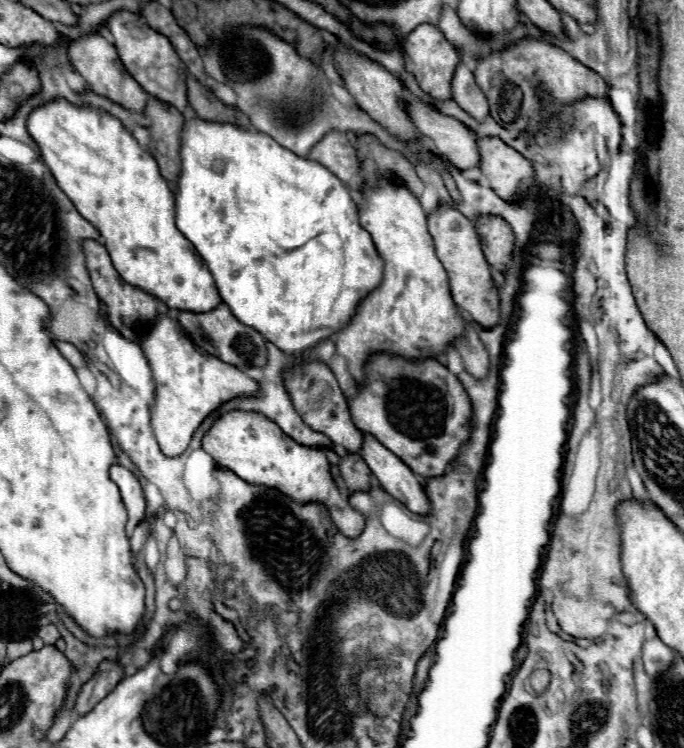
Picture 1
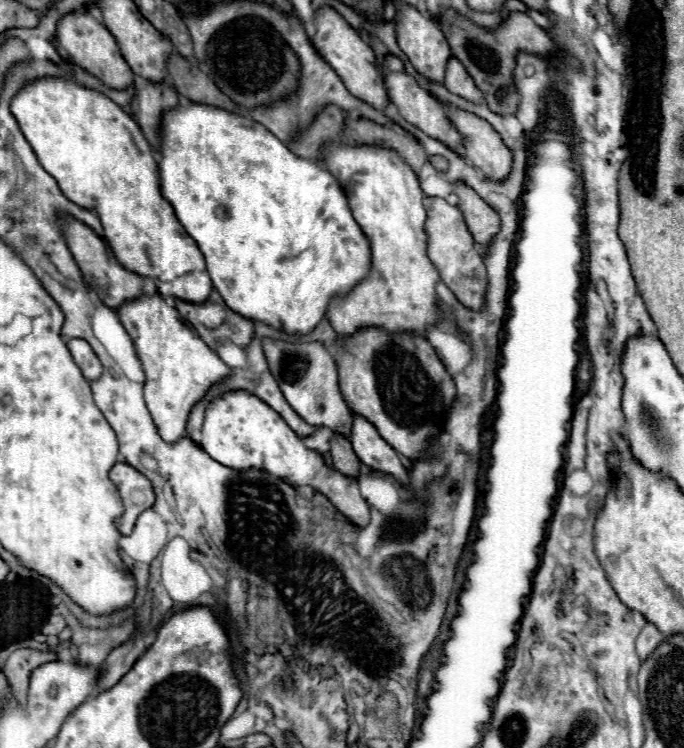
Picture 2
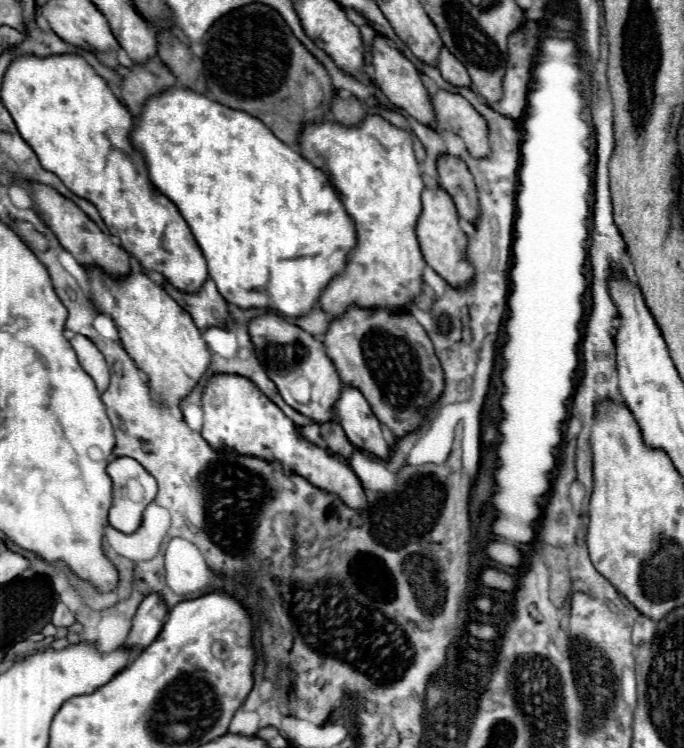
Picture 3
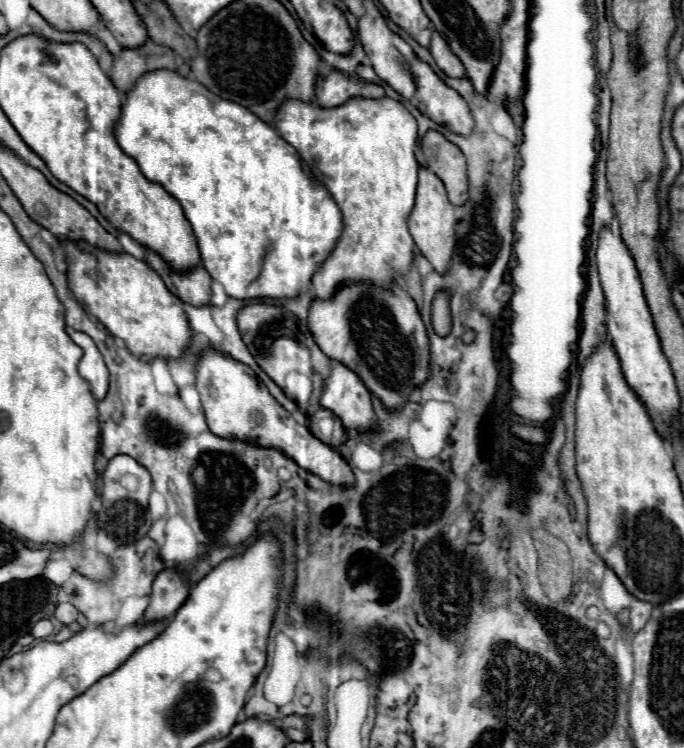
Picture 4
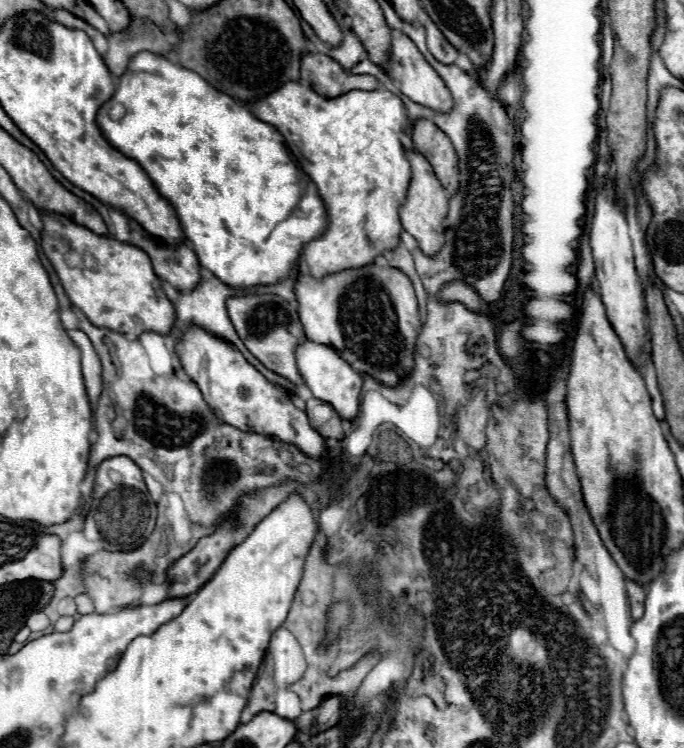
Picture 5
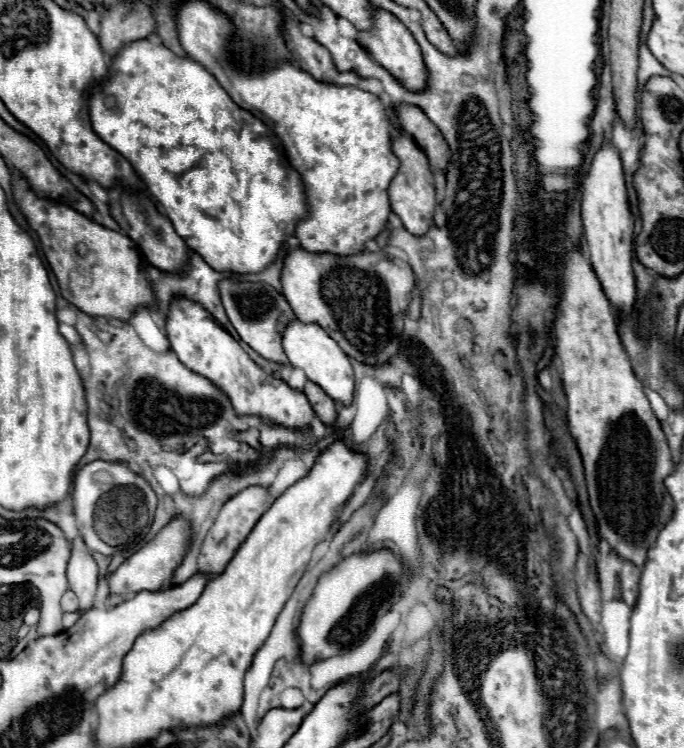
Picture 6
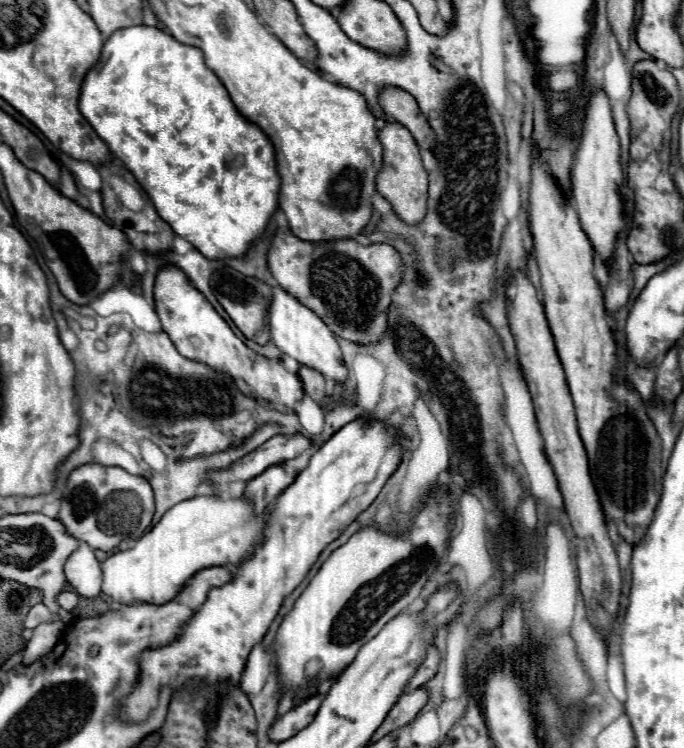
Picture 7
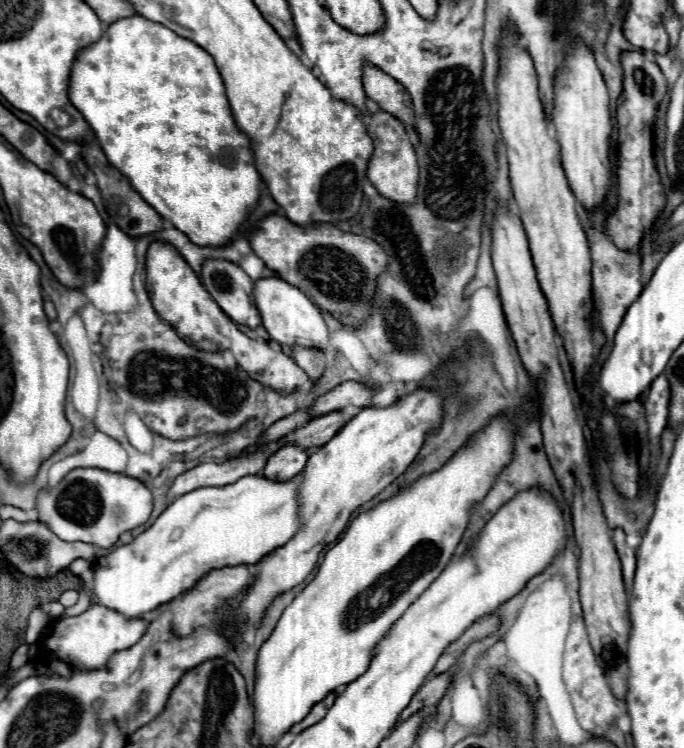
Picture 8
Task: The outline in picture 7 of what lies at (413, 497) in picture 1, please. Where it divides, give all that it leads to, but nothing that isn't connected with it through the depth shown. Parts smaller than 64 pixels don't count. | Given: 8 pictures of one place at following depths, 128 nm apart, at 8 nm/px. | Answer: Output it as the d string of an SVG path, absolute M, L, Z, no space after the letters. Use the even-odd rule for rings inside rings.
M274 286L274 298L272 298L272 310L270 310L270 330L272 330L274 344L284 354L298 360L302 366L318 370L326 380L332 380L336 384L342 384L348 380L348 370L342 362L342 352L340 352L340 346L338 346L332 330L312 310L302 306L296 298L292 298L280 286Z

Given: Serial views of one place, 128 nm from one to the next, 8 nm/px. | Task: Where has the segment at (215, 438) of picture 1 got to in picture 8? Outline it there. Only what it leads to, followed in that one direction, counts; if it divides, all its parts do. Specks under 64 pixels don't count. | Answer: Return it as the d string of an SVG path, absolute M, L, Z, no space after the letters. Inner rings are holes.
M152 242L146 256L146 284L150 292L150 300L162 320L166 320L178 336L204 352L224 352L230 350L238 362L238 366L256 382L262 386L268 386L280 394L290 394L296 388L302 388L308 382L308 376L296 366L292 358L288 358L284 352L274 350L268 342L252 340L244 336L238 326L212 302L212 296L204 290L194 270L180 258L174 246L168 246L164 242ZM204 344L204 346L202 346ZM206 344L212 344L216 350L210 350Z

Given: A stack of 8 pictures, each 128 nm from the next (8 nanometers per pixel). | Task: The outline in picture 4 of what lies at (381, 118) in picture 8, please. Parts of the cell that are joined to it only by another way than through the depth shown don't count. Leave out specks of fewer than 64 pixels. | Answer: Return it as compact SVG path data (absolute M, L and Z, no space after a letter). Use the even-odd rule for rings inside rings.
M420 168L416 204L414 204L414 210L408 218L408 228L410 228L410 234L412 234L420 254L426 256L432 262L432 266L438 274L448 274L450 272L452 252L454 252L454 244L456 244L454 226L456 226L454 206L448 202L448 194L444 190L444 184L428 168Z

